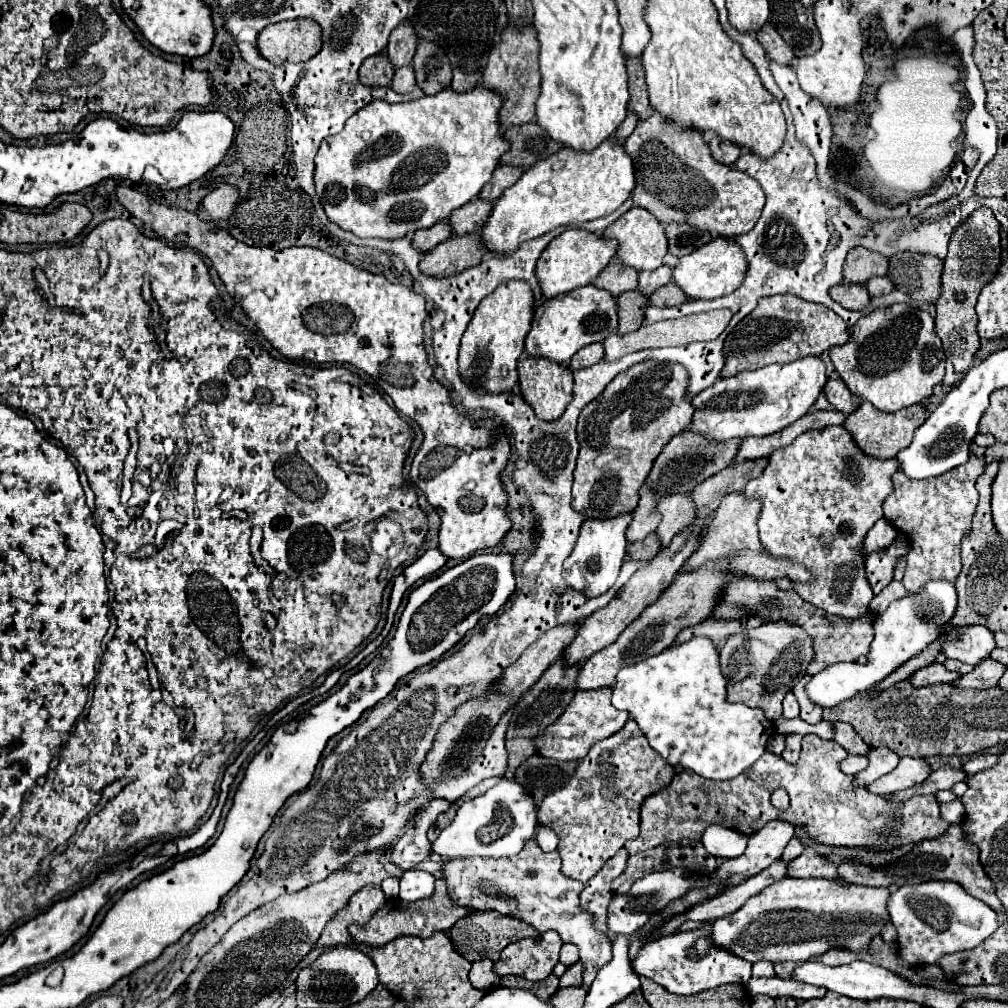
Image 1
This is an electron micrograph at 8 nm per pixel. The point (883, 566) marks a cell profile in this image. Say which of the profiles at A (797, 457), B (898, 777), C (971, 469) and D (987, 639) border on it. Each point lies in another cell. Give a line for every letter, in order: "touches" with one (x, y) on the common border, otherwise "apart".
A: touches (867, 579)
B: apart
C: touches (908, 546)
D: apart

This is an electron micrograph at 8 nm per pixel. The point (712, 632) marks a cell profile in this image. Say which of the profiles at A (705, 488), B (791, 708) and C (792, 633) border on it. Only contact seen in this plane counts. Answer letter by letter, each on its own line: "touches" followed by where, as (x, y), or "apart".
A: apart
B: apart
C: touches (729, 637)

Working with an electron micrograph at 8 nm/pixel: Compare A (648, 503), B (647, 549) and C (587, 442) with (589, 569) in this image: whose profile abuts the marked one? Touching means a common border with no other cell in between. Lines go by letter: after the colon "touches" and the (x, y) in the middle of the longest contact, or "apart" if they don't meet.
A: touches (626, 530)
B: touches (626, 551)
C: touches (608, 519)

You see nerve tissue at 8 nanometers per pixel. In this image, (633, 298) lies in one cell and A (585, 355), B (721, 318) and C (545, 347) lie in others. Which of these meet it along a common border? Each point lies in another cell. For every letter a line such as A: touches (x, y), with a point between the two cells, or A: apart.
A: apart
B: touches (628, 332)
C: touches (617, 315)

